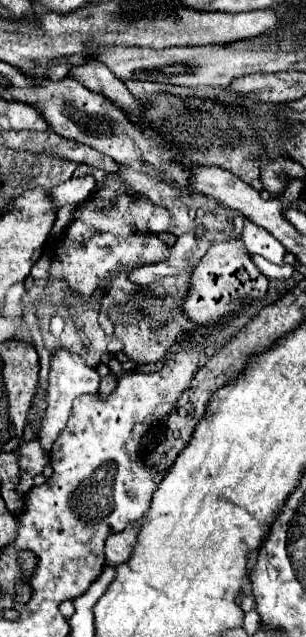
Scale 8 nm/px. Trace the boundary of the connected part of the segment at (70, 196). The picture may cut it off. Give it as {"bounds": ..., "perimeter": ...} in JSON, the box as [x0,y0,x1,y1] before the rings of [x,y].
{"bounds":[51,176,95,208],"perimeter":[[[83,176],[83,178],[71,178],[69,182],[55,186],[51,190],[51,194],[55,196],[55,204],[59,204],[59,208],[61,208],[63,204],[69,204],[69,202],[77,204],[77,202],[89,200],[93,188],[95,188],[95,178]]]}

